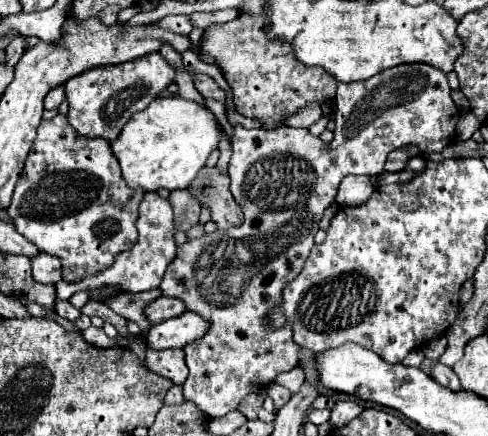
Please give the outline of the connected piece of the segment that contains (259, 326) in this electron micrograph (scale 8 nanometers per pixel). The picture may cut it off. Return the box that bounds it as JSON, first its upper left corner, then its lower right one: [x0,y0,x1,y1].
[160,64,470,418]

